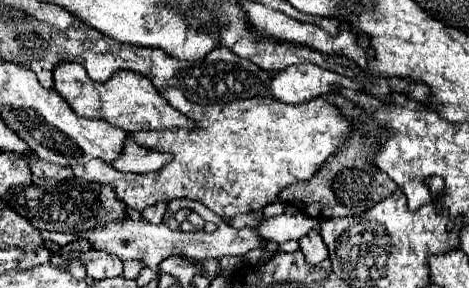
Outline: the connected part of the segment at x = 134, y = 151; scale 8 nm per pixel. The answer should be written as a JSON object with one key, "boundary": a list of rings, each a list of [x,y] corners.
{"boundary":[[[126,138],[122,154],[118,156],[116,162],[110,162],[116,170],[120,172],[134,172],[134,174],[146,174],[160,170],[164,164],[170,162],[170,154],[162,152],[152,152],[142,146],[138,146],[132,138]]]}

